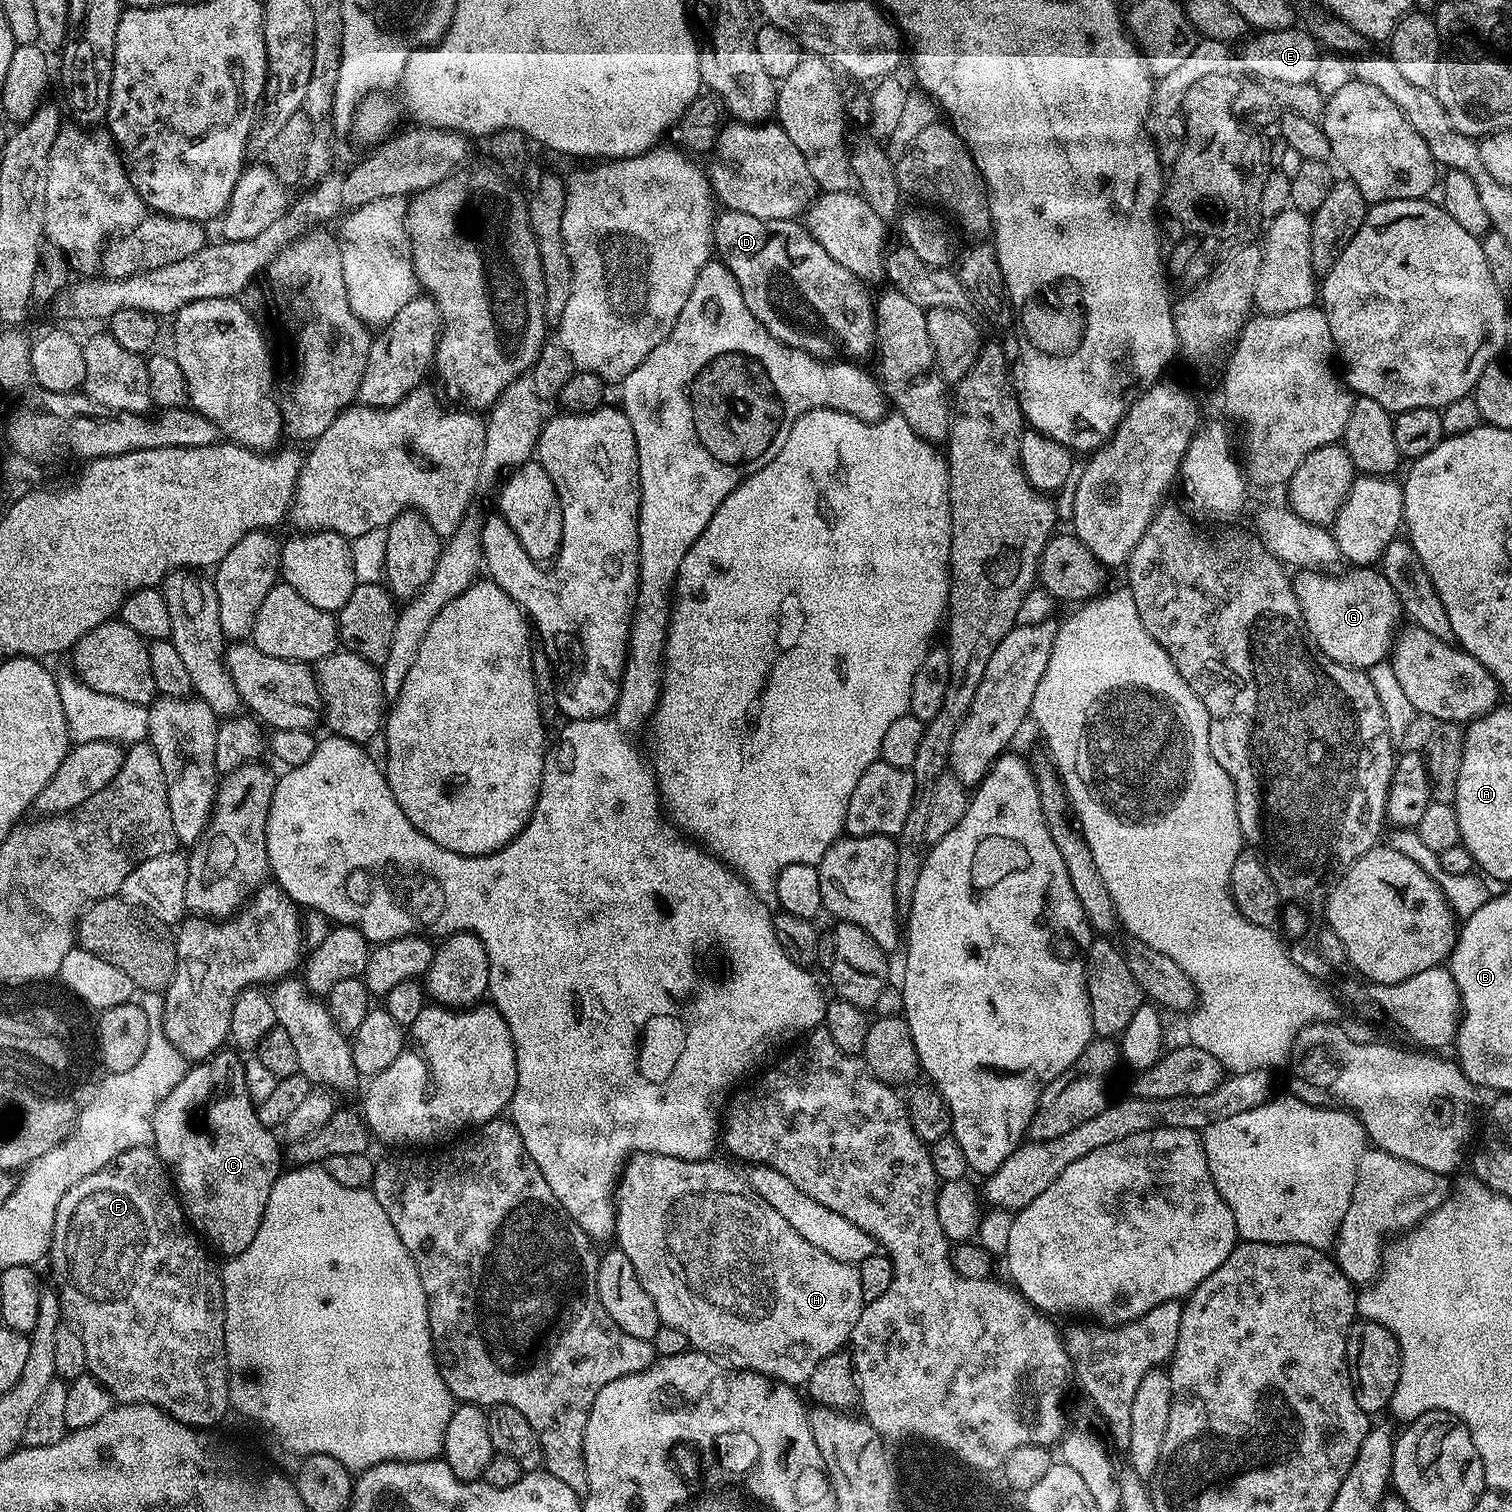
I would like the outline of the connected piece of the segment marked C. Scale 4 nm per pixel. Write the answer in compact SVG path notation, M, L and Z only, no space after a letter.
M221 1050L189 1067L182 1082L162 1098L152 1115L152 1144L171 1175L187 1223L224 1258L242 1254L254 1242L254 1234L262 1226L262 1214L266 1214L266 1202L270 1202L270 1190L274 1190L274 1182L282 1171L282 1144L280 1148L277 1133L258 1118L256 1104L244 1082L241 1057L228 1051Z

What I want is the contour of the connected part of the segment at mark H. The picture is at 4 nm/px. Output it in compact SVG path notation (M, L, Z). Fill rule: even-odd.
M637 1152L625 1164L616 1189L614 1240L615 1243L620 1243L617 1244L619 1251L624 1252L626 1258L630 1258L630 1266L634 1266L634 1274L638 1274L638 1282L642 1282L646 1294L650 1294L660 1315L661 1324L669 1324L682 1330L682 1334L686 1334L689 1345L695 1351L705 1352L706 1355L737 1370L758 1372L761 1376L780 1380L783 1384L807 1385L810 1374L814 1374L814 1366L818 1366L822 1358L841 1351L851 1341L854 1326L864 1309L862 1282L858 1282L857 1265L836 1262L822 1250L806 1242L766 1199L752 1189L743 1175L740 1177L734 1169L719 1164L716 1158L679 1160L669 1156L653 1156L651 1152Z

